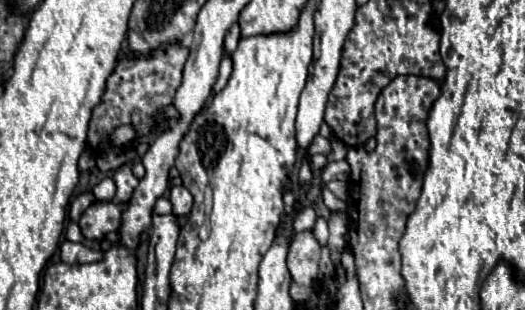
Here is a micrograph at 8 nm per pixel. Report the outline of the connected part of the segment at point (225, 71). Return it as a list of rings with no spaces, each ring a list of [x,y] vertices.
[[[224,53],[220,62],[219,75],[215,85],[213,86],[213,91],[218,93],[221,91],[231,75],[232,72],[232,58],[230,55]]]

